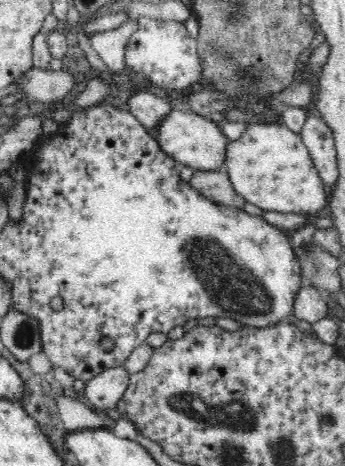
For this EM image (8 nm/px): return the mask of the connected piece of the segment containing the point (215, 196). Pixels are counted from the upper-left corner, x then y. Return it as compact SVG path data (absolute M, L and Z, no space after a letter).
M225 170L195 171L188 180L188 186L197 190L202 197L214 201L216 205L241 208L246 204L244 198L233 192Z

